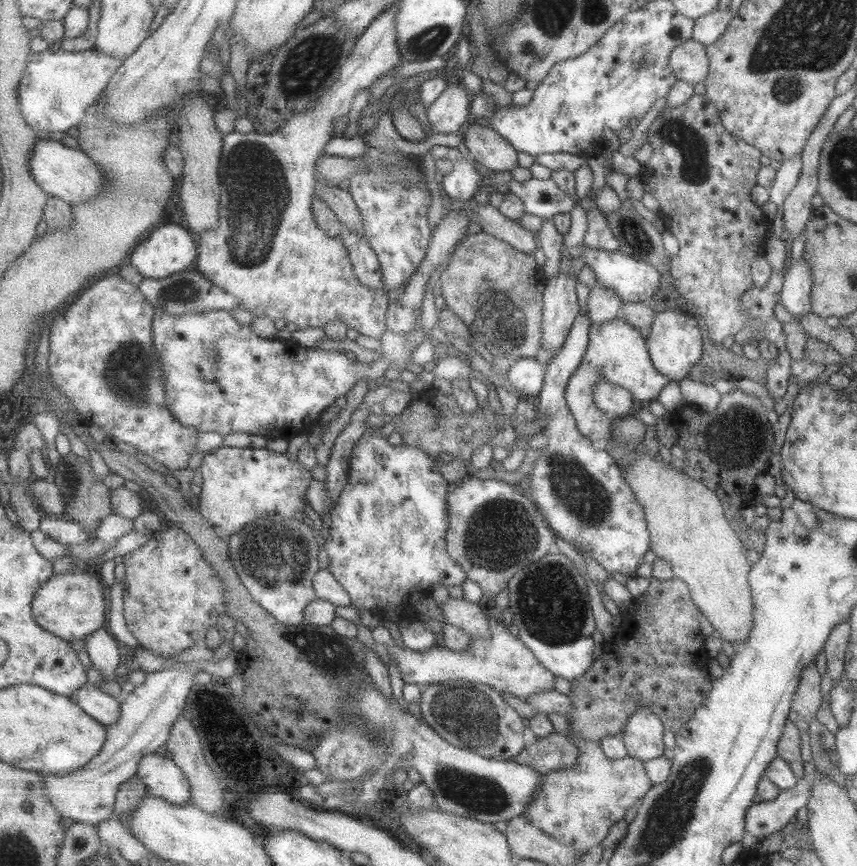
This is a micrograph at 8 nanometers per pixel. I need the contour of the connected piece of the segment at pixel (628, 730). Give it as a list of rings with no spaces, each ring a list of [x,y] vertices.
[[[644,707],[630,716],[629,723],[620,736],[626,744],[628,756],[645,763],[664,754],[664,730],[660,718]]]

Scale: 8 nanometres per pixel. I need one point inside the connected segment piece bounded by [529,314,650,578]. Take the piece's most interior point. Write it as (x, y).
(584, 494)

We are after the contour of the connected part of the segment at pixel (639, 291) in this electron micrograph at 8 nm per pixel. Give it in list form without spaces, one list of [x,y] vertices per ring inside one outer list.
[[[586,245],[581,256],[585,257],[588,266],[594,270],[597,282],[600,282],[606,288],[610,288],[610,290],[614,290],[622,298],[624,303],[647,303],[660,286],[660,281],[662,280],[660,270],[656,270],[654,265],[648,264],[646,261],[635,260],[626,253],[592,249]]]

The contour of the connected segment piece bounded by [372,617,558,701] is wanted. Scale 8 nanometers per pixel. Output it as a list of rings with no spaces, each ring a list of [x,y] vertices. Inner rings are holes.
[[[490,617],[490,627],[492,627],[494,636],[474,639],[471,650],[467,652],[451,650],[444,644],[427,652],[402,648],[394,640],[390,628],[386,628],[381,623],[372,632],[386,662],[387,658],[395,659],[398,662],[406,684],[430,686],[448,681],[482,683],[495,688],[495,690],[511,693],[512,696],[522,701],[527,701],[530,696],[535,696],[540,692],[555,690],[558,677],[542,664],[537,658],[537,654],[529,648],[519,634],[512,634],[512,630],[495,617]]]

